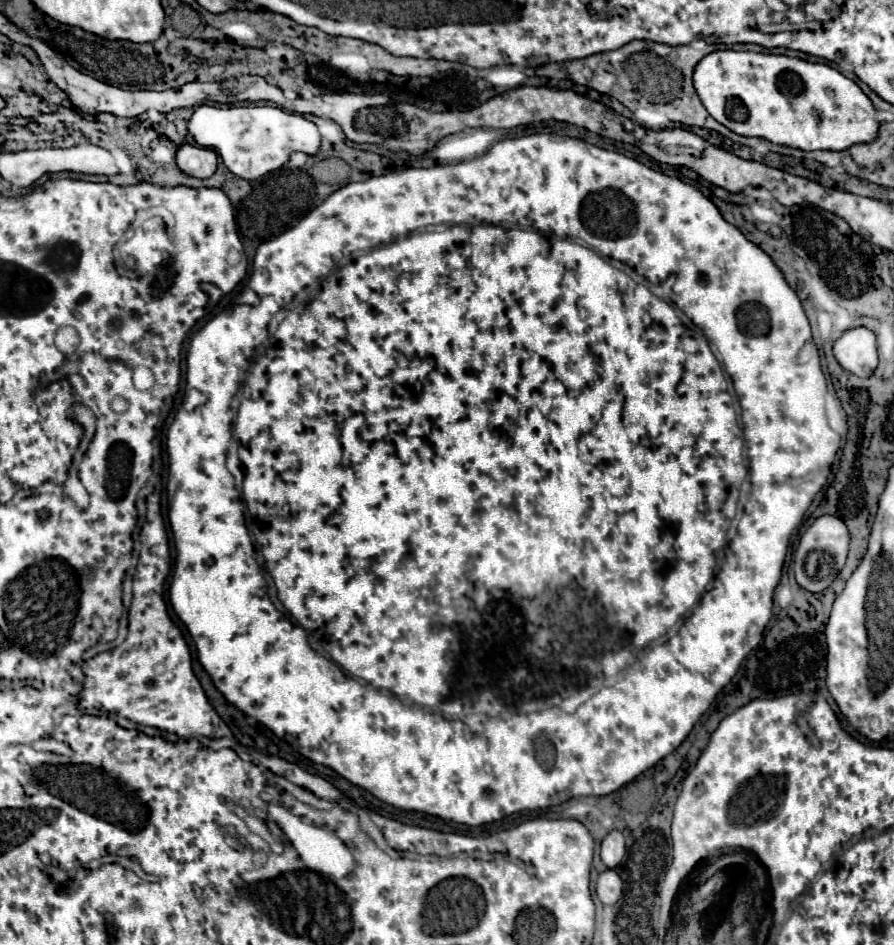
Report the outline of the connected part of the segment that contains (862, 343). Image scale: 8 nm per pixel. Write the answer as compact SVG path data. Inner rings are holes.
M867 328L847 330L833 346L837 362L855 376L871 376L877 368L877 348L875 334Z

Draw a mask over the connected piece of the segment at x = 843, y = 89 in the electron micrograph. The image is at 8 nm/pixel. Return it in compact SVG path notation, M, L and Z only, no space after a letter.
M717 50L699 60L693 74L693 86L707 112L741 136L757 136L799 150L847 150L853 144L871 142L877 136L877 120L871 100L853 80L827 64L783 54Z

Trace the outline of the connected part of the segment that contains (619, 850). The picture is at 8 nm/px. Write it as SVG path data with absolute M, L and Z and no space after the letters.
M617 830L609 832L601 842L601 860L607 868L615 868L621 864L625 856L625 836Z

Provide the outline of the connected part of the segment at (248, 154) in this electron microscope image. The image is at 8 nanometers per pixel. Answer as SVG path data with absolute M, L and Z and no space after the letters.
M199 106L189 120L189 132L199 146L215 150L223 164L245 180L280 169L293 152L315 156L321 148L321 134L311 120L278 106Z

